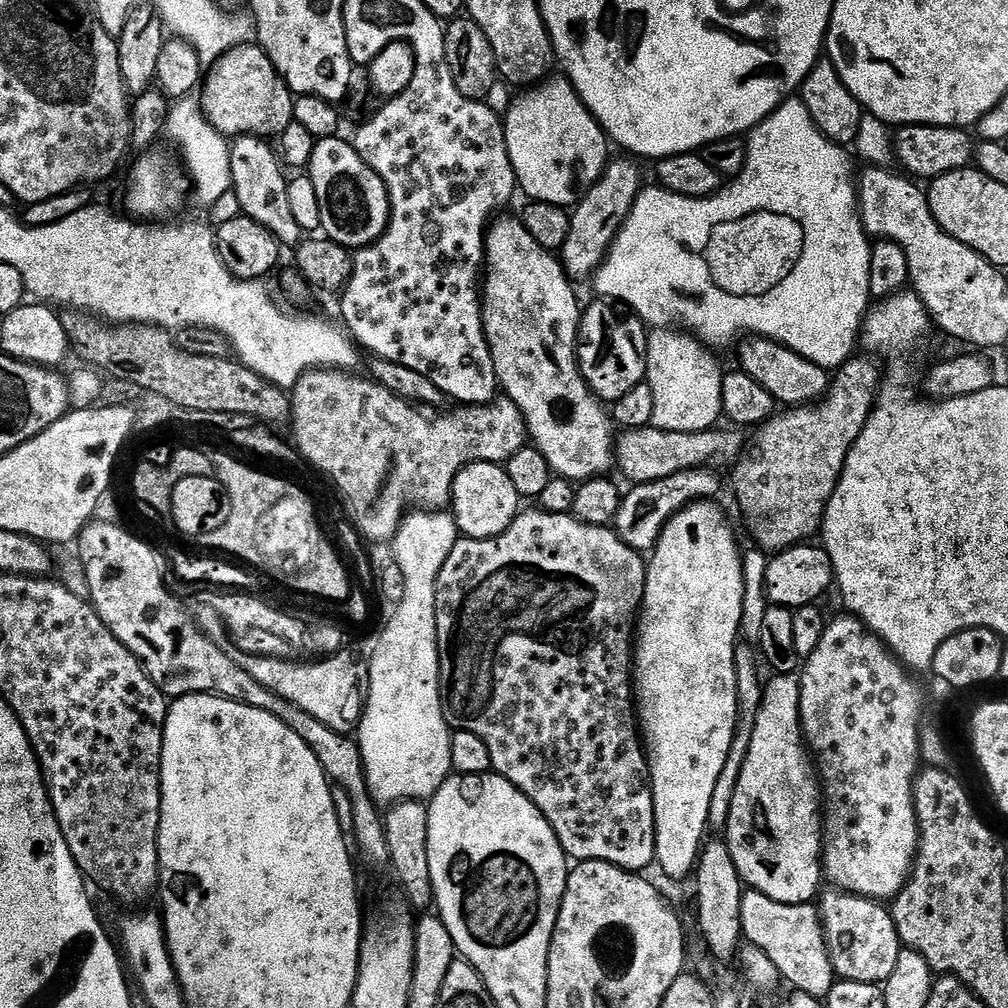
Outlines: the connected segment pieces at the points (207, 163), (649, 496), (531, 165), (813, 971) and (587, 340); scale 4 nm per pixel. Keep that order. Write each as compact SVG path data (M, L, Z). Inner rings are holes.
M196 98L177 100L171 105L166 125L166 136L176 143L180 156L184 159L190 188L196 191L196 200L200 204L216 204L224 195L232 192L232 171L230 170L229 141L204 116L204 109Z
M691 468L680 471L670 478L652 480L650 483L636 484L621 499L614 530L626 545L639 552L648 552L655 547L657 538L674 513L680 512L691 502L715 499L720 490L720 482L708 468Z
M562 74L557 76L523 91L526 93L509 106L508 117L505 115L502 121L519 191L525 192L528 200L572 206L578 200L576 188L595 184L604 172L610 141L574 91L572 81Z
M755 890L745 891L742 898L742 936L747 943L762 950L778 968L781 981L788 983L796 992L810 994L819 1000L827 999L829 991L836 983L836 976L832 970L832 959L828 953L828 944L824 941L824 925L815 903L783 904L774 902L774 898L766 898L766 894Z
M596 302L583 309L580 318L580 335L576 338L576 361L588 389L601 402L614 402L645 383L648 375L644 350L646 328L635 315L619 316L608 302Z

